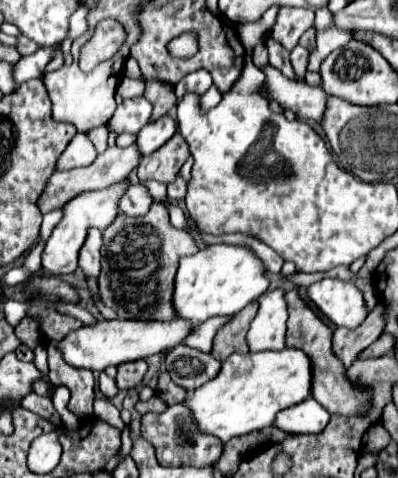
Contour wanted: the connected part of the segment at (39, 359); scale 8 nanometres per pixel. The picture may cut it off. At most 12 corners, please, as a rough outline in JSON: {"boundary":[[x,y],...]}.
{"boundary":[[44,345],[34,350],[34,364],[48,379],[47,351]]}

